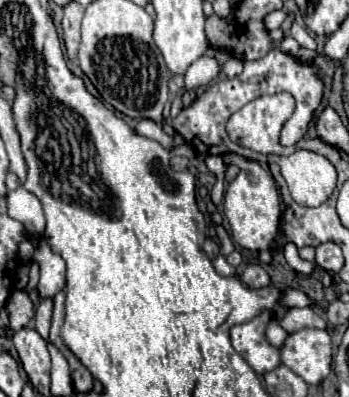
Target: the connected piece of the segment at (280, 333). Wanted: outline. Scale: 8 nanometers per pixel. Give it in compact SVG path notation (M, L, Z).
M271 320L269 322L269 326L267 326L267 340L269 340L269 344L271 346L275 346L275 348L279 348L281 344L283 344L283 340L285 340L285 336L287 336L287 332L279 326L279 322L277 320Z

